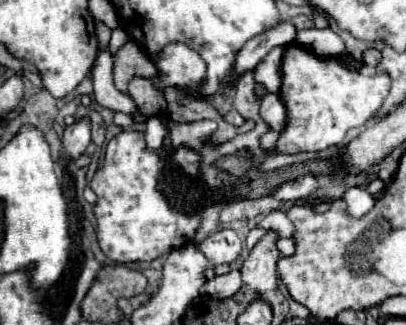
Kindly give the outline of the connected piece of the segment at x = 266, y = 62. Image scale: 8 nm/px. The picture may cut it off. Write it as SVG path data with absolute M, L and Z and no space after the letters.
M277 46L253 70L255 80L263 84L267 92L279 92L281 88L281 58L283 58L283 48Z

